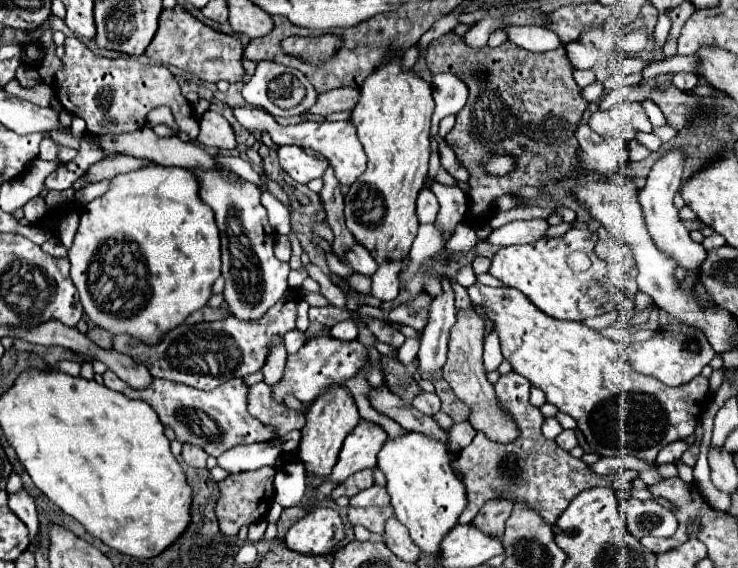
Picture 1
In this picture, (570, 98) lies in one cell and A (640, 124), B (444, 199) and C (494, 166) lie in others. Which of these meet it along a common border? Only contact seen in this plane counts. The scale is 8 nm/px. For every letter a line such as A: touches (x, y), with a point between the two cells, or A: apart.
A: apart
B: touches (466, 207)
C: touches (499, 154)

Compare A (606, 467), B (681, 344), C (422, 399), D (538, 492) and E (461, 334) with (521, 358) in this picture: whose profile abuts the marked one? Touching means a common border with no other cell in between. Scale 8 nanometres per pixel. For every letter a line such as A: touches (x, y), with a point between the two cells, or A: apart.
A: touches (627, 456)
B: touches (652, 375)
C: apart
D: touches (523, 376)
E: touches (481, 311)

